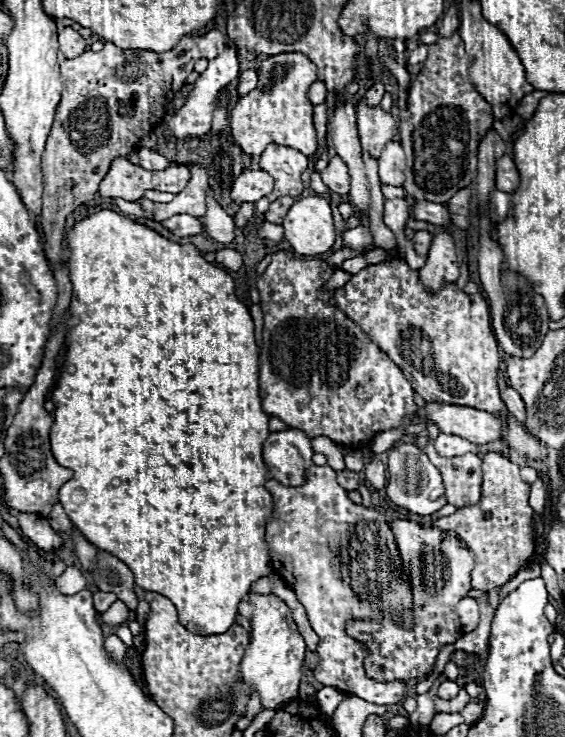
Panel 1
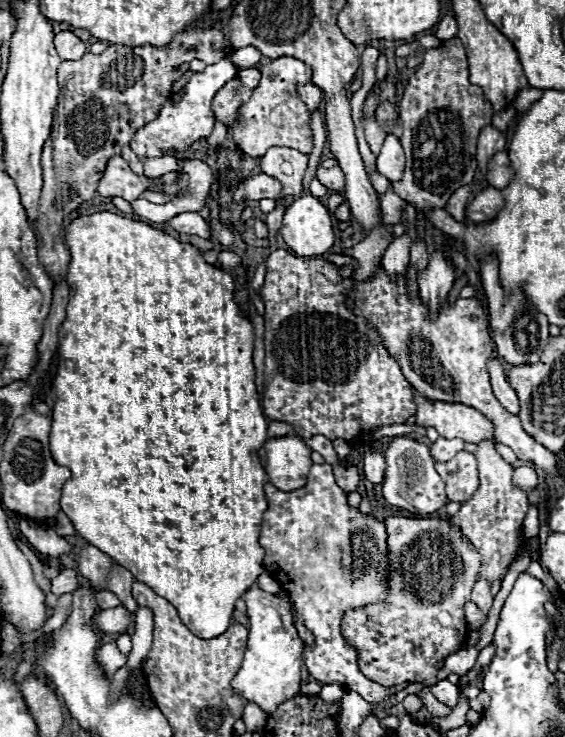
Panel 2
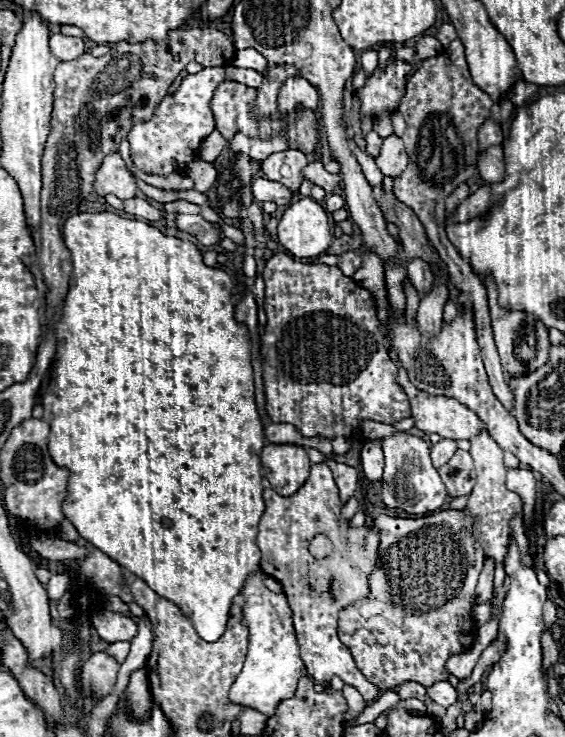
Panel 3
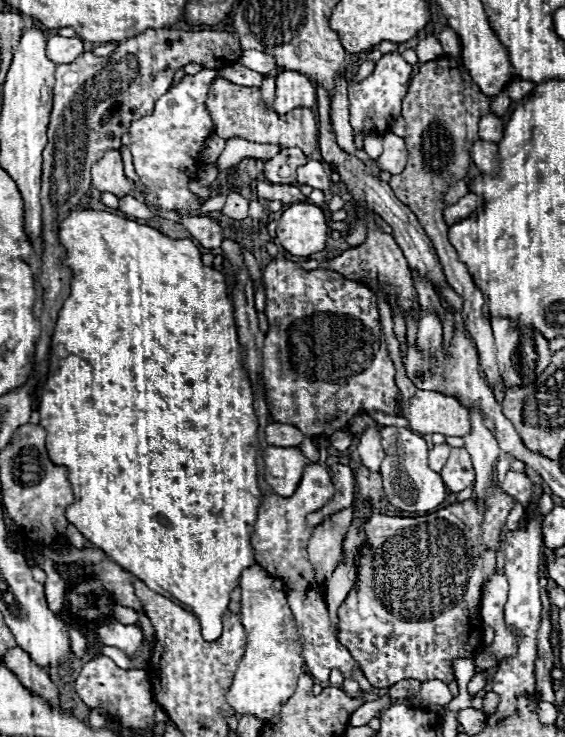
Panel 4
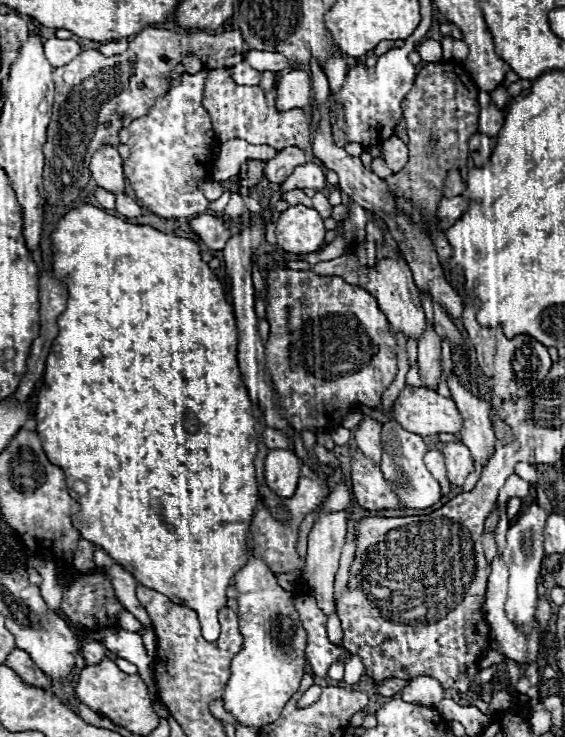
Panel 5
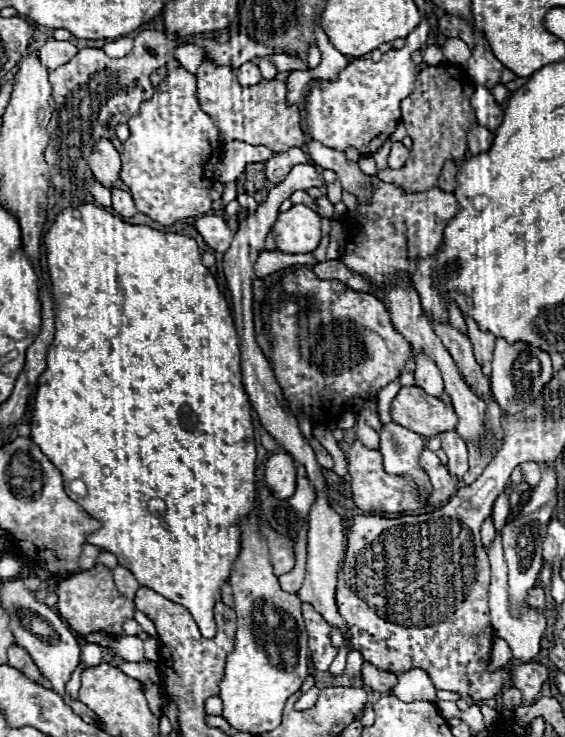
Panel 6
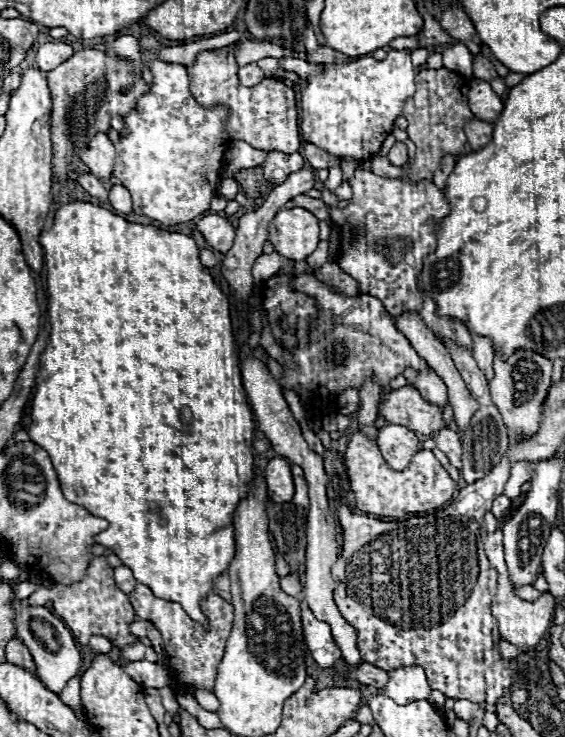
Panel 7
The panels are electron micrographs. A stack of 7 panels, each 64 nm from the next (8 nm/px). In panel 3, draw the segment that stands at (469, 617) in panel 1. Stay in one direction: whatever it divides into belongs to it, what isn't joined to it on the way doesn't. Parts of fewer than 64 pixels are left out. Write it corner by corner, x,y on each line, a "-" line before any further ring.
476,604
470,610
470,616
476,620
476,626
486,624
490,620
490,614
492,614
492,604

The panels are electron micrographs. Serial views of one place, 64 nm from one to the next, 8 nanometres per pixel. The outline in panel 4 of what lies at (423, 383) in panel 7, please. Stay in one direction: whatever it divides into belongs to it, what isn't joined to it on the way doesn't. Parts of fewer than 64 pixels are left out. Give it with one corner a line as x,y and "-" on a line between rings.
420,310
418,320
418,346
424,352
436,352
442,344
442,322
436,312

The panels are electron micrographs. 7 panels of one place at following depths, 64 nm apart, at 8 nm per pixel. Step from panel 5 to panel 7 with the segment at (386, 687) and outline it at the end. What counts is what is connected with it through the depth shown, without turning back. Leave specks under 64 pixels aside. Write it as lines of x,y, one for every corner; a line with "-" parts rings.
362,662
358,668
346,668
344,674
350,678
356,678
360,684
374,686
378,690
382,690
390,680
390,674
386,670
376,668
374,664
368,664
368,662

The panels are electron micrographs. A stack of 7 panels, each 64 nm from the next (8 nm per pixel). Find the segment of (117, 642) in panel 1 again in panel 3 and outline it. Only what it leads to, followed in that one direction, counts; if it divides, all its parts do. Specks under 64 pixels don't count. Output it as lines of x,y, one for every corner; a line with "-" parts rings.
96,652
82,666
82,686
98,696
108,696
116,682
118,670
120,662
114,656
108,652

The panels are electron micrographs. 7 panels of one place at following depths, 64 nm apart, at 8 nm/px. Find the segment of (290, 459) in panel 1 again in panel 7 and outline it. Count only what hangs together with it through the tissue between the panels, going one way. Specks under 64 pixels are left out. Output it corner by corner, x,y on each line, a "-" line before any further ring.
284,456
272,458
264,470
268,496
272,502
290,502
294,496
294,480
290,472
290,462

